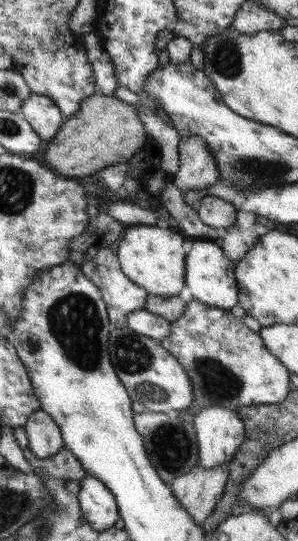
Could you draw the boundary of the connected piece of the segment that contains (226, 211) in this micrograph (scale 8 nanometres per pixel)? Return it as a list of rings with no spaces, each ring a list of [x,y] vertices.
[[[214,196],[203,197],[195,206],[200,219],[210,227],[232,227],[236,220],[237,209],[227,201]]]

